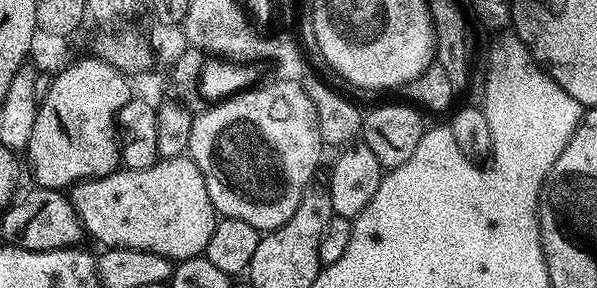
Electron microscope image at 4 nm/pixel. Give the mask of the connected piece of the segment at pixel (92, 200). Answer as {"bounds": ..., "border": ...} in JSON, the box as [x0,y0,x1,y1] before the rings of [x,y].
{"bounds":[70,155,218,263],"border":[[[188,155],[158,159],[142,171],[120,167],[105,177],[92,177],[88,181],[75,182],[70,189],[70,200],[80,224],[84,226],[85,234],[101,241],[101,246],[154,251],[154,255],[162,255],[173,263],[201,256],[210,243],[210,235],[214,235],[218,220],[210,191],[206,191],[206,179],[202,179],[202,171],[198,171]]]}

